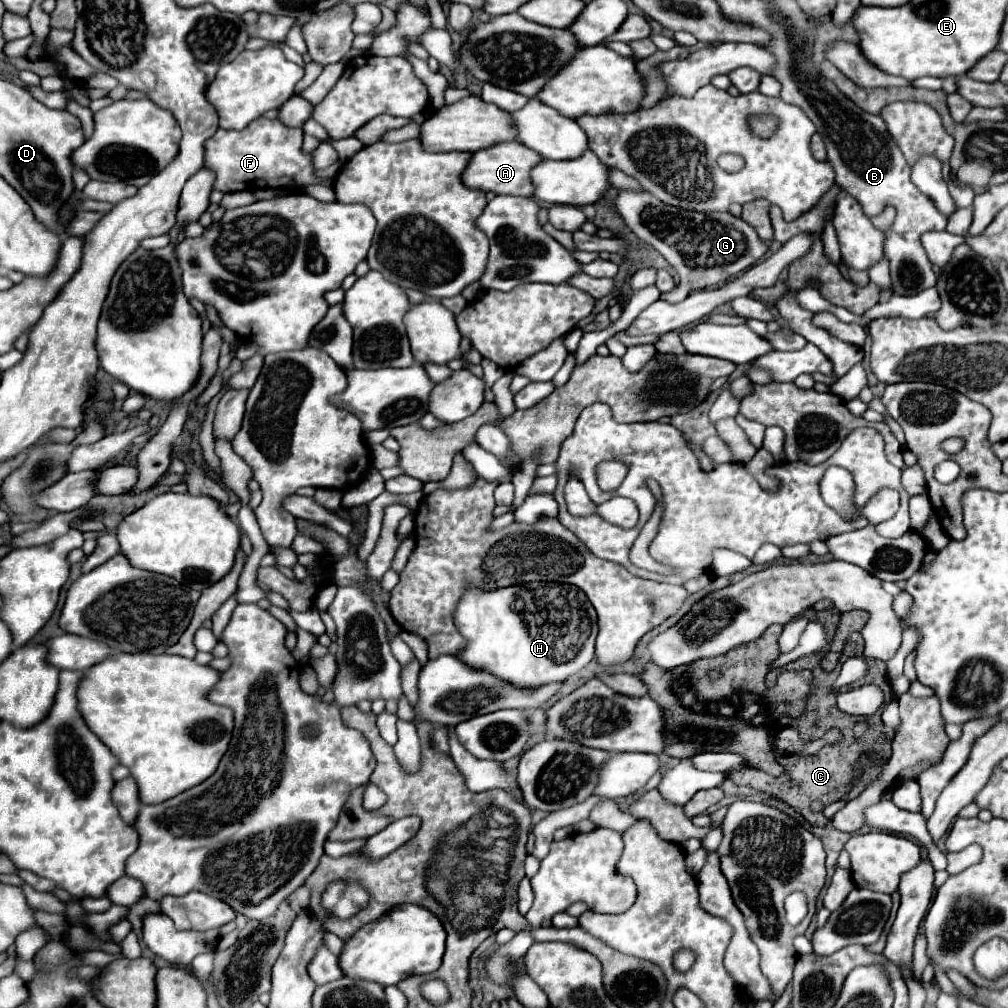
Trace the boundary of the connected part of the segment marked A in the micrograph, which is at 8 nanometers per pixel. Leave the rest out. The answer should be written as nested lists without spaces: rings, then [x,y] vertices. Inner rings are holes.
[[[502,142],[492,148],[480,150],[472,156],[468,168],[462,174],[462,180],[466,186],[484,190],[484,192],[494,192],[494,194],[512,194],[512,196],[534,196],[534,186],[530,180],[530,170],[536,166],[536,162],[542,162],[540,154],[534,150],[528,150],[520,142]]]

